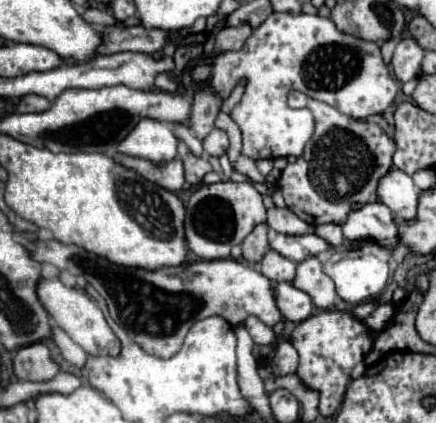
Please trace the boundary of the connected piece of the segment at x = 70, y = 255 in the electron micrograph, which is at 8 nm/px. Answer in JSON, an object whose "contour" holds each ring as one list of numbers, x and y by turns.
{"contour":[[36,241,34,259,40,263,52,263,60,271,86,277,86,281,106,299,112,319,126,329,128,337,134,339,146,353,162,359,176,355,188,329,196,321,210,315,220,315,230,321,230,325,238,325,250,315,258,317,268,327,274,327,282,319,276,305,276,283,234,259,198,261,146,271,112,265,82,247,64,245,60,241]]}

